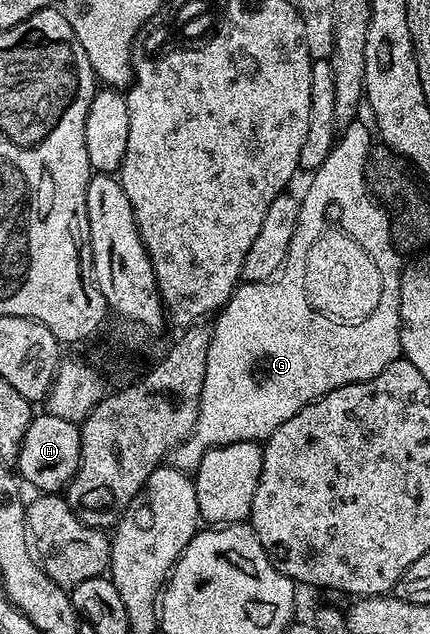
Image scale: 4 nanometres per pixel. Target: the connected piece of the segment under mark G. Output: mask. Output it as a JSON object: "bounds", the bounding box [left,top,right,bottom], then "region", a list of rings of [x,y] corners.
{"bounds":[170,121,401,471],"region":[[[351,121],[349,125],[343,126],[342,136],[326,155],[326,159],[311,174],[312,182],[308,185],[304,197],[299,198],[300,214],[298,215],[298,227],[294,231],[294,239],[290,239],[290,251],[284,260],[284,266],[279,273],[270,281],[249,281],[237,285],[232,297],[224,305],[219,313],[215,314],[214,324],[212,325],[212,338],[210,347],[206,355],[206,379],[202,383],[202,395],[200,396],[200,410],[196,420],[196,428],[189,435],[187,441],[177,445],[170,454],[170,461],[177,469],[185,471],[195,471],[202,455],[206,455],[208,449],[213,449],[216,445],[229,445],[239,441],[255,441],[263,443],[268,440],[269,435],[278,431],[286,419],[298,415],[302,407],[306,407],[311,401],[317,401],[330,391],[334,391],[343,385],[358,383],[359,381],[369,381],[374,379],[381,371],[401,356],[400,348],[400,295],[394,295],[394,281],[386,283],[382,269],[378,267],[378,261],[372,257],[372,253],[356,239],[356,235],[346,227],[344,223],[344,213],[342,205],[338,203],[340,197],[360,197],[362,189],[360,185],[368,185],[368,180],[364,178],[364,171],[368,167],[368,154],[374,148],[373,130],[362,127],[360,121]]]}

